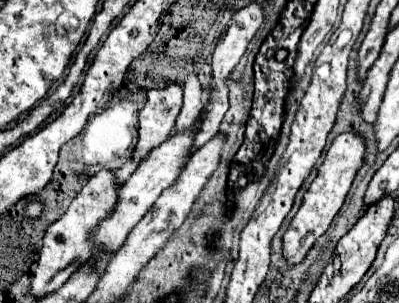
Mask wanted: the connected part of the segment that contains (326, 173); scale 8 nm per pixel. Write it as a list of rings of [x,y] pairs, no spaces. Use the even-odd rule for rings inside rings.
[[[356,131],[342,133],[332,141],[324,163],[318,167],[316,179],[312,181],[310,189],[306,191],[296,217],[292,219],[288,231],[284,233],[284,257],[288,259],[290,265],[300,263],[306,257],[308,249],[314,245],[314,241],[322,233],[326,233],[326,229],[330,227],[332,219],[336,217],[336,213],[340,211],[340,207],[346,199],[346,193],[352,187],[352,181],[354,181],[358,169],[364,165],[364,153],[366,153],[366,139]]]

